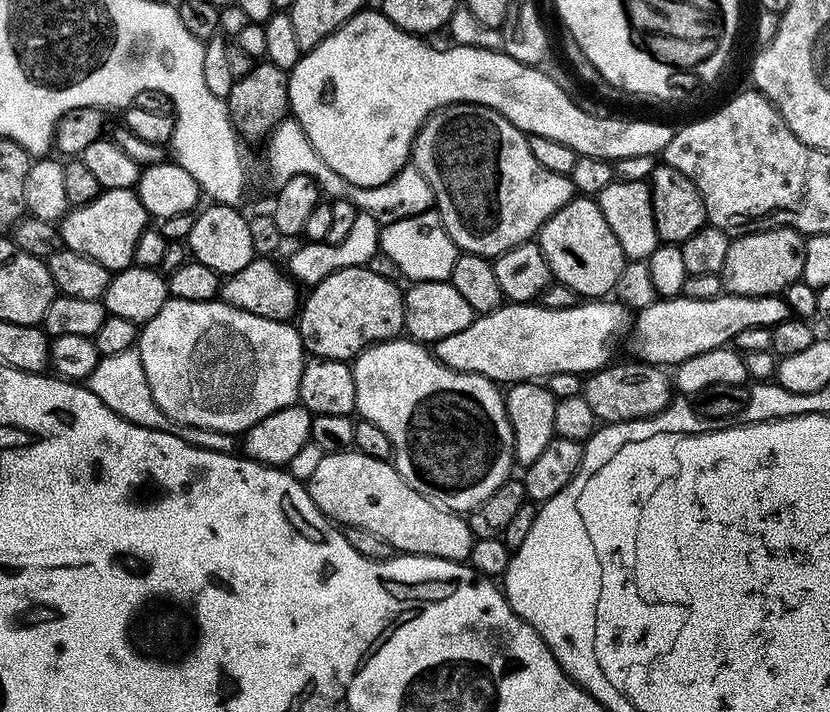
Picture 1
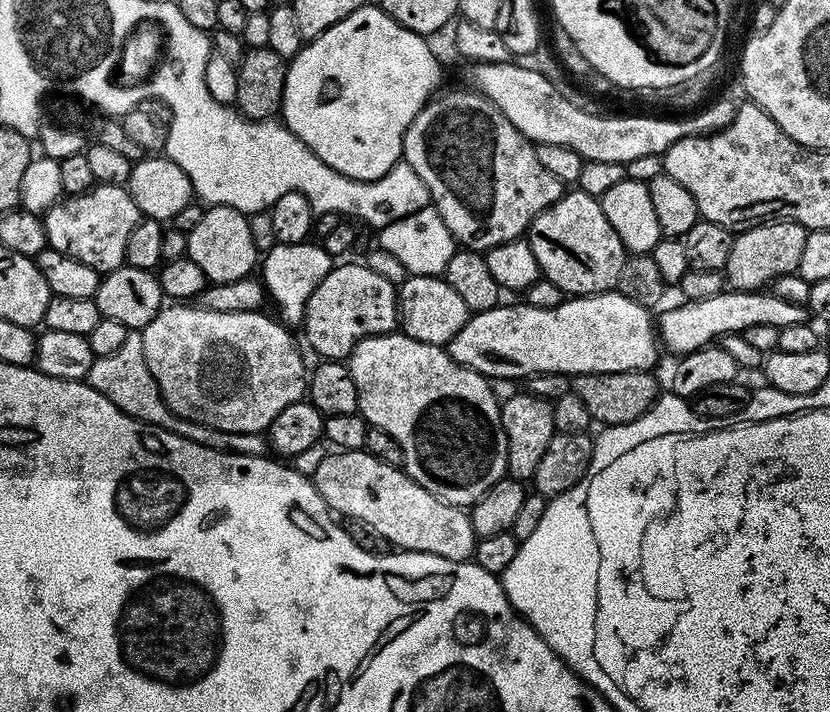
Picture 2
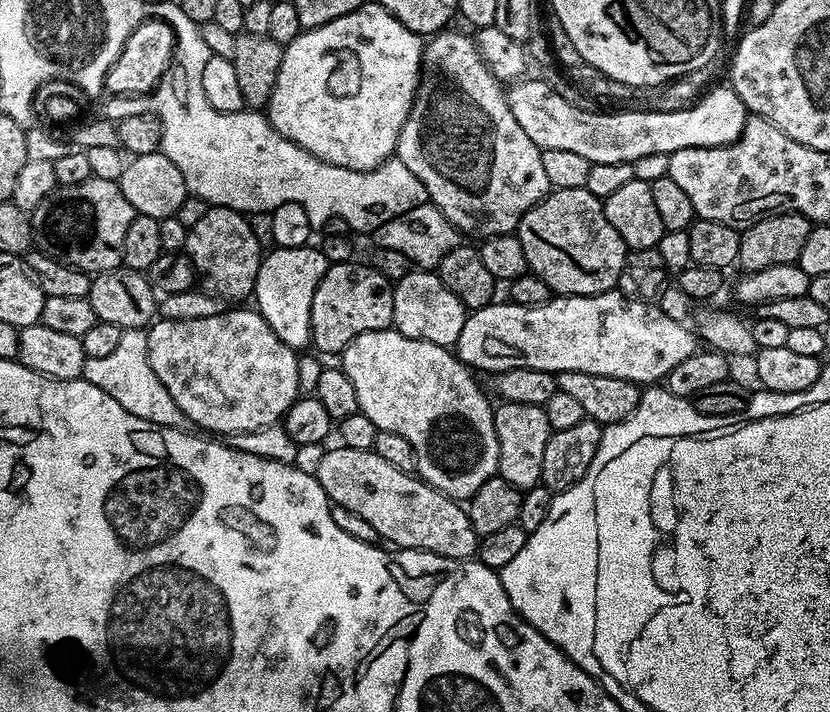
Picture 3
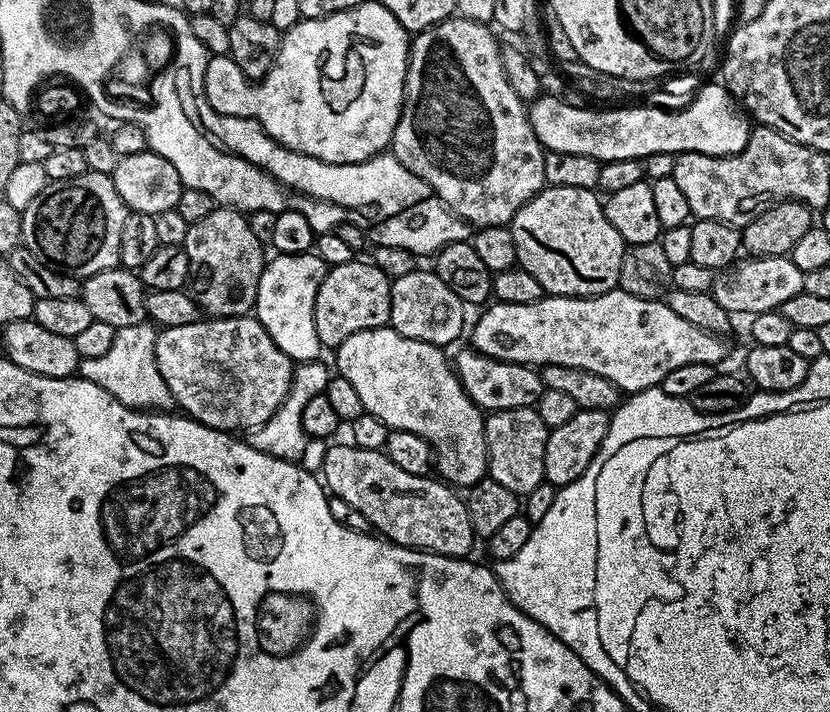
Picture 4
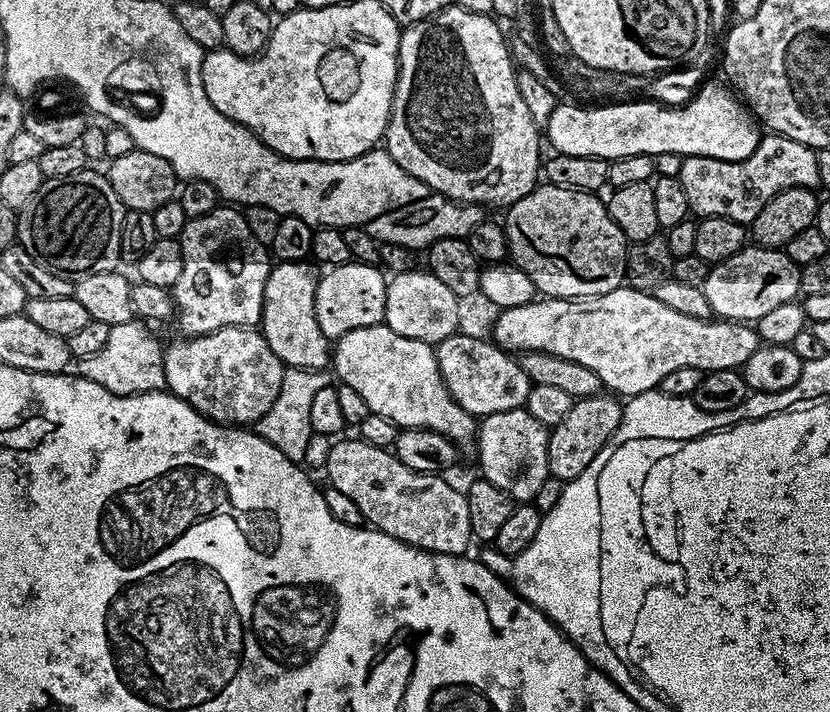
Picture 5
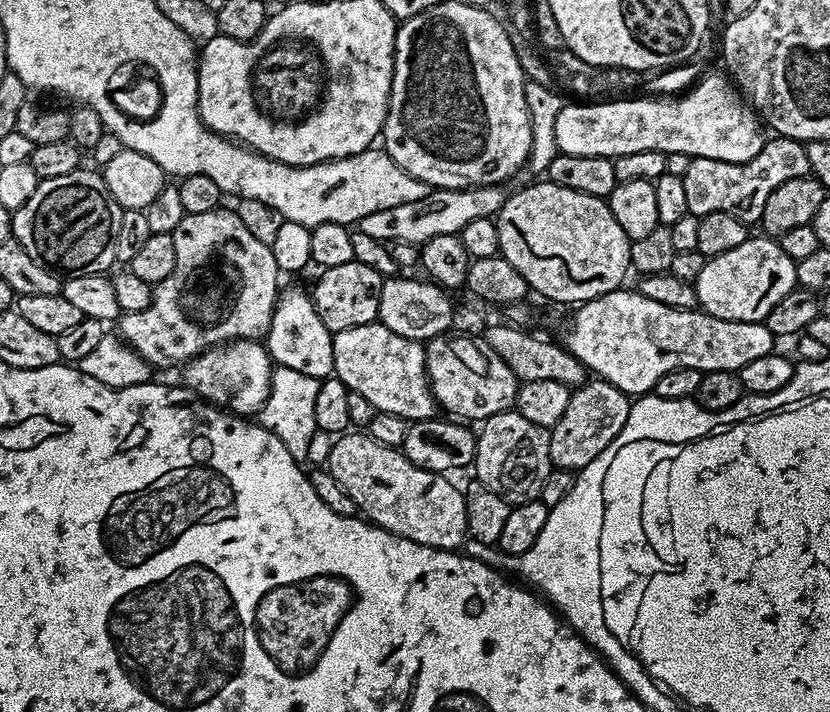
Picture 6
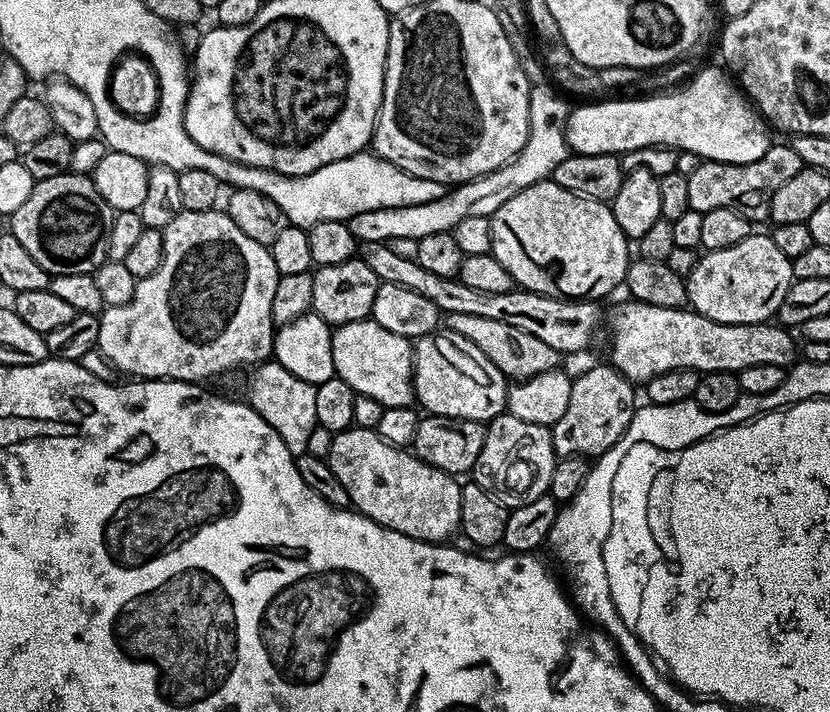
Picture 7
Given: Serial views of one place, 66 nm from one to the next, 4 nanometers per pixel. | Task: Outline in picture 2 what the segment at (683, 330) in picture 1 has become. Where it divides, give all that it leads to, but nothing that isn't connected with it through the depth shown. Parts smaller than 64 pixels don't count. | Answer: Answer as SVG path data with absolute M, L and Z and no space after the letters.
M725 290L714 298L680 302L677 308L668 308L658 316L658 336L663 347L675 354L707 348L713 342L733 334L743 334L750 326L774 326L781 329L791 324L803 324L810 313L802 304L791 304L771 291L738 292Z

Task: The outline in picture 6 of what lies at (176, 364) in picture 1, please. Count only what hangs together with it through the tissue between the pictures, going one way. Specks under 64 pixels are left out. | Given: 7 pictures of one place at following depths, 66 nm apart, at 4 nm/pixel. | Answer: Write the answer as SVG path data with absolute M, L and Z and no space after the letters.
M230 340L199 352L195 358L187 361L183 365L182 384L229 414L252 418L259 413L270 394L273 367L274 361L260 340Z

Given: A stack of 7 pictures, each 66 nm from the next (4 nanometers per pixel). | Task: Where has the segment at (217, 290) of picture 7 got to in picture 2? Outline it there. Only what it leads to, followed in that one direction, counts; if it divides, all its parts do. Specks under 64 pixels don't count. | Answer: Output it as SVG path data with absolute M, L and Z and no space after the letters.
M214 204L204 208L202 214L202 222L198 222L198 226L194 226L194 230L188 233L188 259L198 262L198 266L202 266L202 274L205 281L214 284L225 284L226 282L238 282L242 278L253 275L254 269L258 264L258 253L254 246L254 238L250 234L250 226L248 225L248 216L245 213L234 210L230 206L222 206Z

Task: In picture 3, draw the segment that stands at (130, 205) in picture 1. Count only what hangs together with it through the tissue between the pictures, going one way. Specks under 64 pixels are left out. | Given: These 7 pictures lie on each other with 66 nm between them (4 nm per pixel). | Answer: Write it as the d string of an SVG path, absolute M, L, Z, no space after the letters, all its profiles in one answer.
M97 176L86 182L78 182L74 186L55 187L52 193L30 213L32 217L32 243L41 252L61 260L72 268L89 274L109 272L123 265L122 242L126 239L126 229L138 213L130 206L130 202L122 194L119 183L114 180L103 180Z

